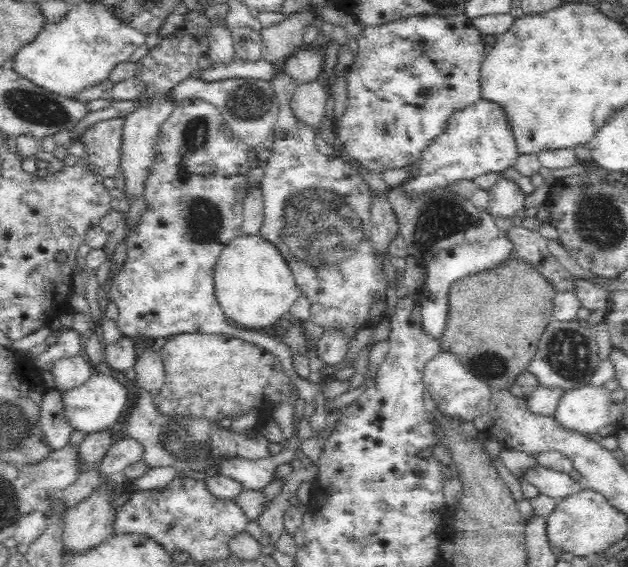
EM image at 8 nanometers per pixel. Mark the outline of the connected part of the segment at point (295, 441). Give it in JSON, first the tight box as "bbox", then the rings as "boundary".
{"bbox":[220,433,302,490],"boundary":[[[295,433],[284,443],[280,453],[263,459],[232,458],[220,464],[220,473],[231,476],[242,482],[244,488],[259,490],[266,488],[276,480],[278,466],[290,463],[296,454],[296,448],[301,447],[302,441]]]}

